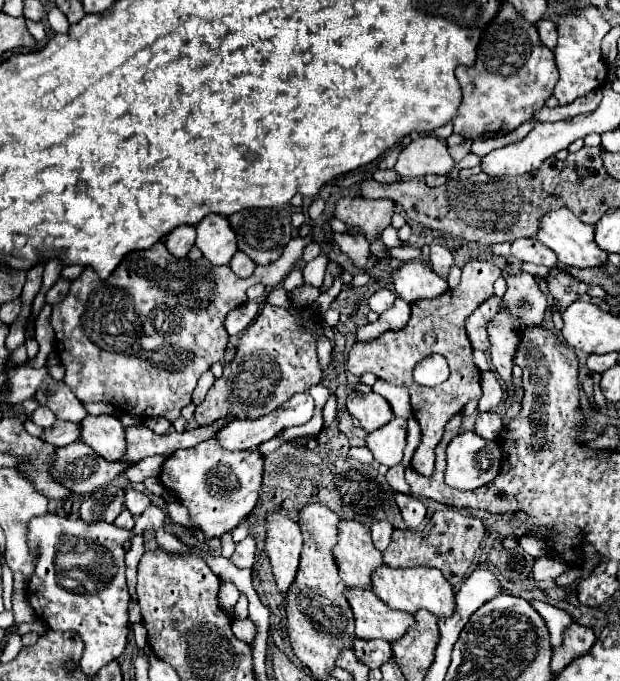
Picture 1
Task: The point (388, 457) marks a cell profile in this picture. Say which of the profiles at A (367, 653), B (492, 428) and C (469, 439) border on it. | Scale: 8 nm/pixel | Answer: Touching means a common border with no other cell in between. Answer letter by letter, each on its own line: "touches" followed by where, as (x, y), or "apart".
A: apart
B: apart
C: apart

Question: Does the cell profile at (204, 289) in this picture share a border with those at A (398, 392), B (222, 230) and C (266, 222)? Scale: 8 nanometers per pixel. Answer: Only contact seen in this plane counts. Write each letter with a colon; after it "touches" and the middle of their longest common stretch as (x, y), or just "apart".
A: apart
B: touches (214, 264)
C: touches (280, 256)

